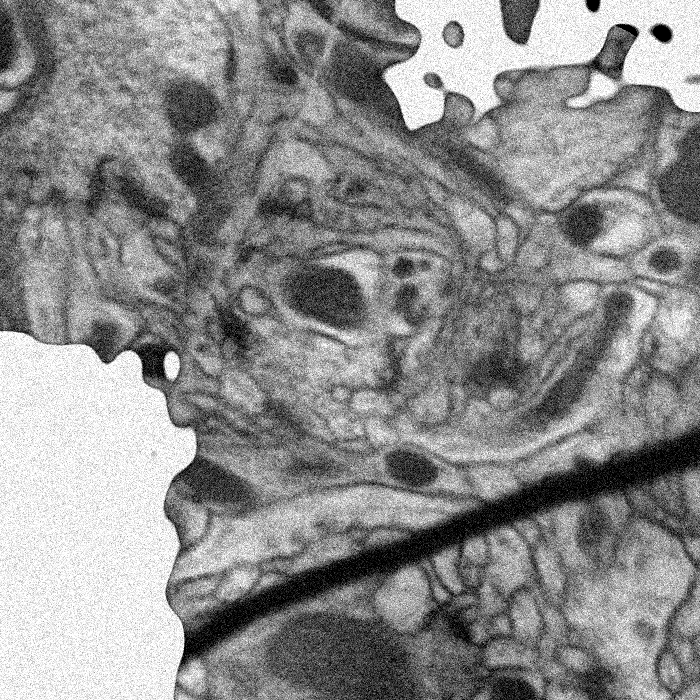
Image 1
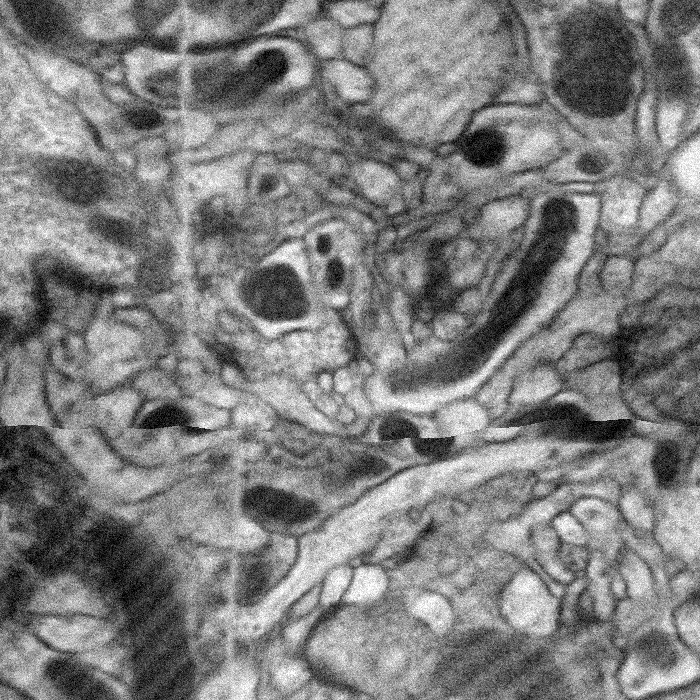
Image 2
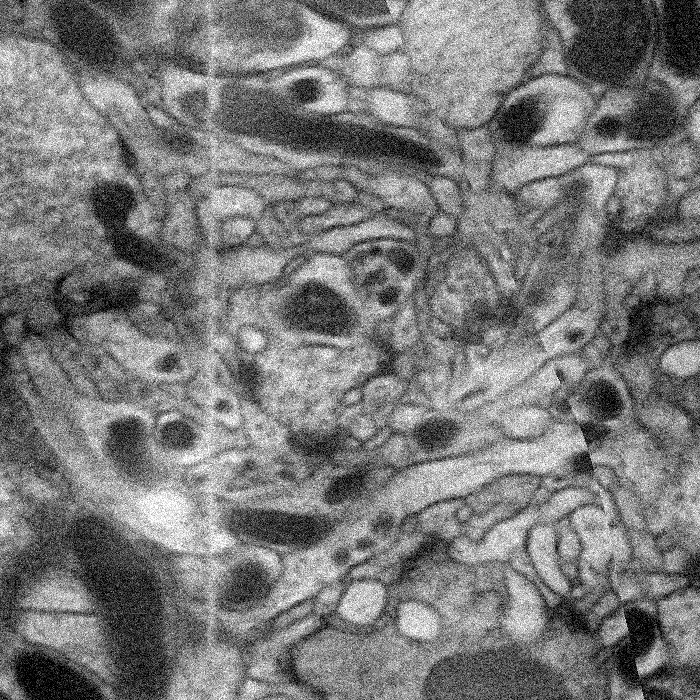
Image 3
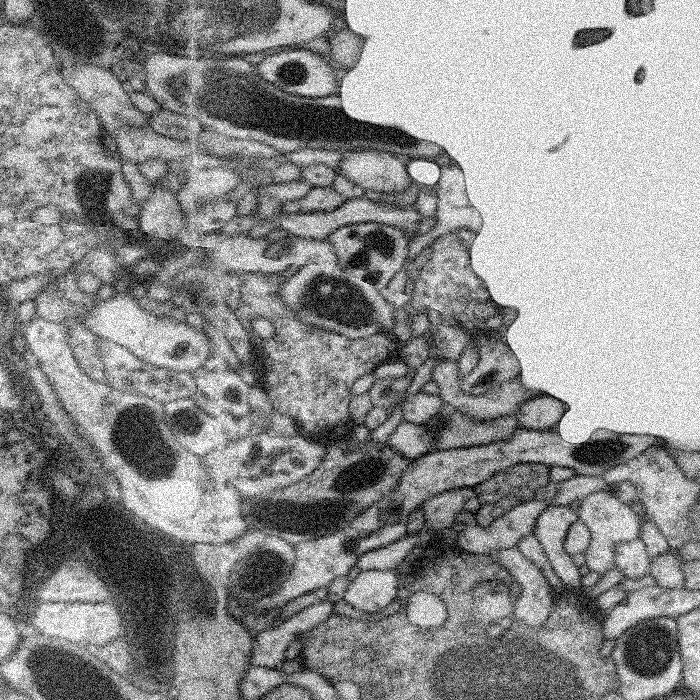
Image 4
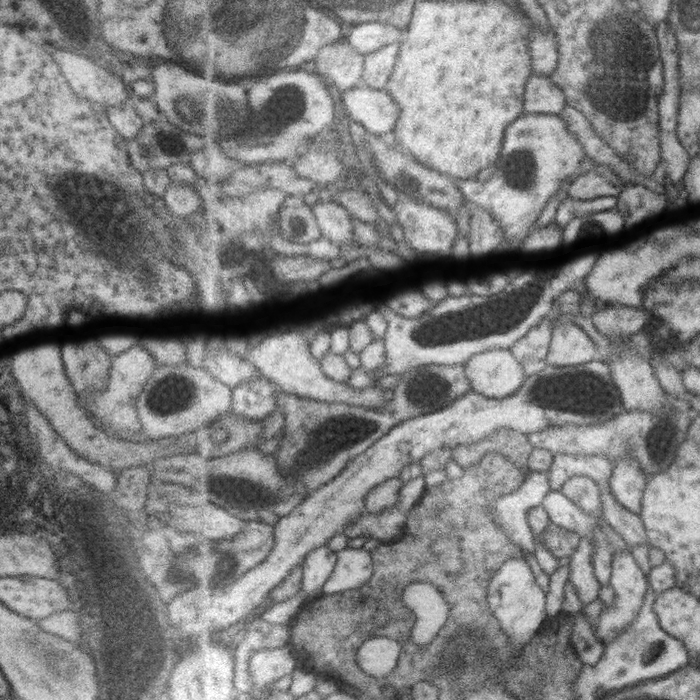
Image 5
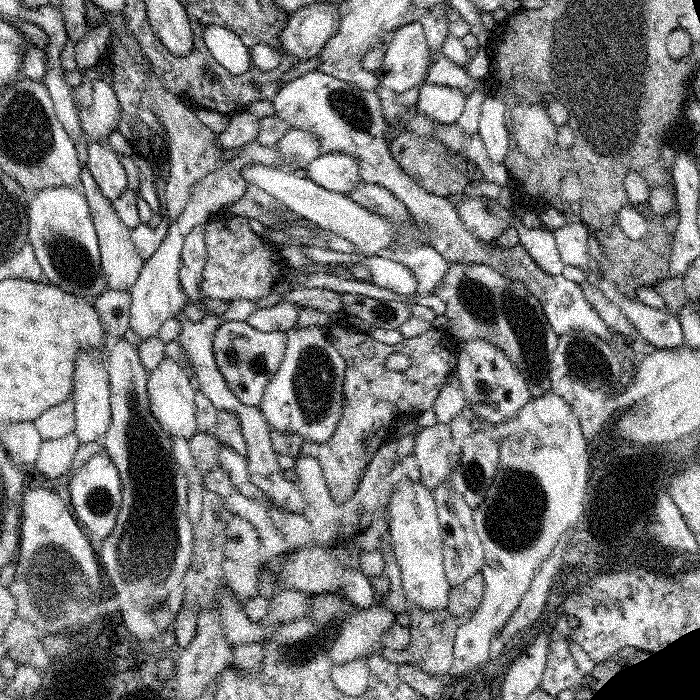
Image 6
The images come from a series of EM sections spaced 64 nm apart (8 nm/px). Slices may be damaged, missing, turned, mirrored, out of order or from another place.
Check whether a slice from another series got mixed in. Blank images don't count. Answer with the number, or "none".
none

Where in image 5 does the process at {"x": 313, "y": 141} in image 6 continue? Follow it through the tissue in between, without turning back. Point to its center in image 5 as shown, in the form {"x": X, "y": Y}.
{"x": 571, "y": 346}

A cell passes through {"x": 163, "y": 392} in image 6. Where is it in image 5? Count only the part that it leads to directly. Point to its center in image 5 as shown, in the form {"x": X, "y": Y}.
{"x": 424, "y": 230}

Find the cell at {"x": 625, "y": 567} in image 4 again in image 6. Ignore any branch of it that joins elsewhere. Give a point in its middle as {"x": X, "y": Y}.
{"x": 436, "y": 21}

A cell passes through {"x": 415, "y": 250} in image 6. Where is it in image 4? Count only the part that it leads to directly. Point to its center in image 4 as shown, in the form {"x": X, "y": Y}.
{"x": 415, "y": 441}

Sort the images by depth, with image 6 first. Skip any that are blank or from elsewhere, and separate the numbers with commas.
6, 4, 3, 1, 2, 5

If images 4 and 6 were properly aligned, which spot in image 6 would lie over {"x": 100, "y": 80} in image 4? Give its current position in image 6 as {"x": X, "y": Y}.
{"x": 179, "y": 683}

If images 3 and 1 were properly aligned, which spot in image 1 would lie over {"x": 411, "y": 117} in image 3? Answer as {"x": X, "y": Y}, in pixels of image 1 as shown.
{"x": 497, "y": 147}

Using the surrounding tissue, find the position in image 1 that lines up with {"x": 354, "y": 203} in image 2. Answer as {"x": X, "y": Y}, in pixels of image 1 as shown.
{"x": 449, "y": 242}

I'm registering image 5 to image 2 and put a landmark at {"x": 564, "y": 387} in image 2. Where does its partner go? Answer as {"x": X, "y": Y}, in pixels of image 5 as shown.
{"x": 596, "y": 356}

